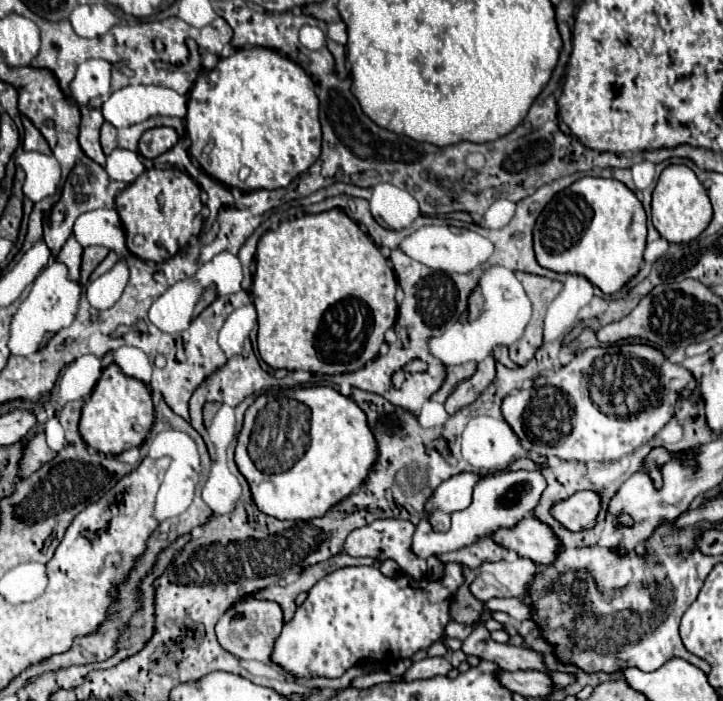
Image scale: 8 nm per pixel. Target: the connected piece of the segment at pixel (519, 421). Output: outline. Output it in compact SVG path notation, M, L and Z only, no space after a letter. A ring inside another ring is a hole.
M649 345L587 349L557 373L541 375L535 381L537 389L519 389L505 397L501 411L529 453L585 463L615 461L633 453L665 427L673 417L675 391L687 389L691 379L693 375L685 367L669 363L661 351ZM557 391L565 393L567 401ZM569 405L573 413L569 417L571 433L567 435Z

